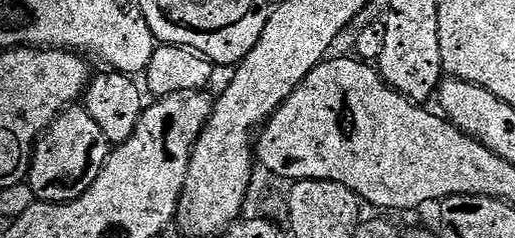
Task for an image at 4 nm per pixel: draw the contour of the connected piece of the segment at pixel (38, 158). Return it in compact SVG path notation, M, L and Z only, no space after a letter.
M67 108L46 128L46 133L38 139L30 160L28 184L32 188L35 199L39 202L71 202L76 200L98 179L100 168L104 168L106 157L111 152L109 140L100 132L96 120L88 116L85 108Z

